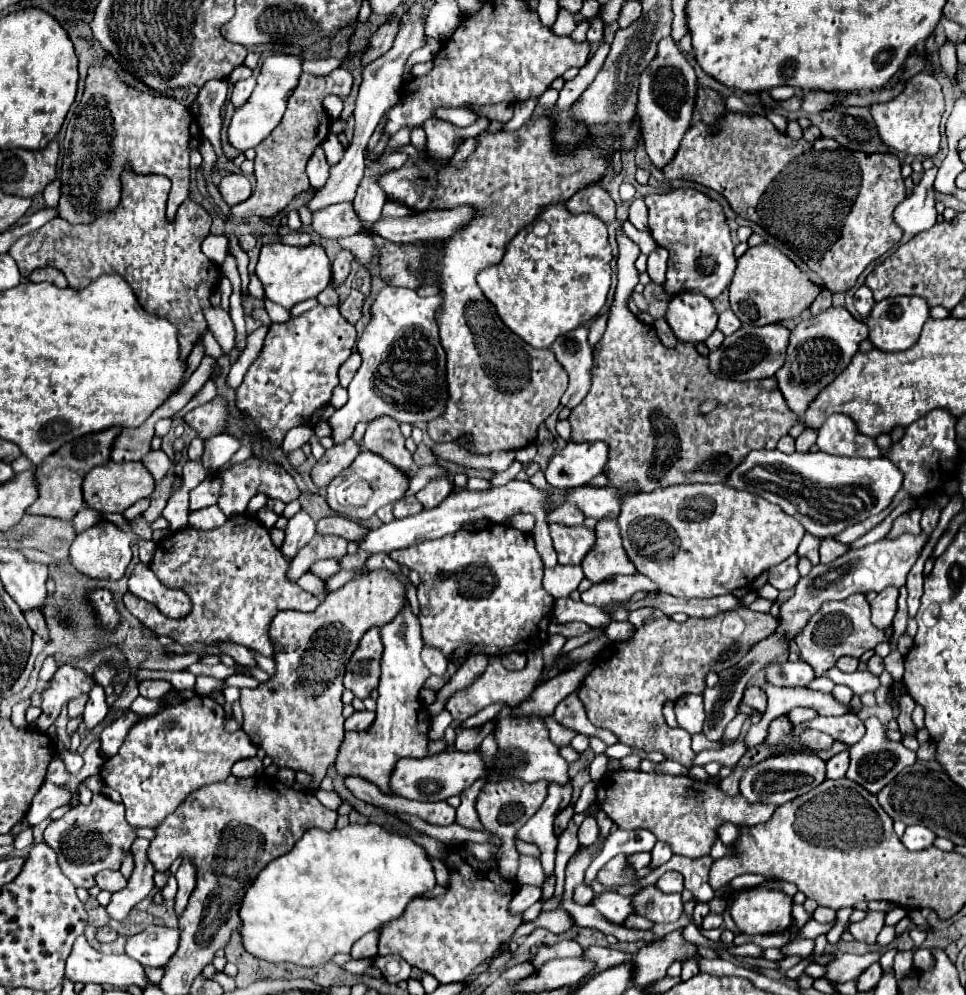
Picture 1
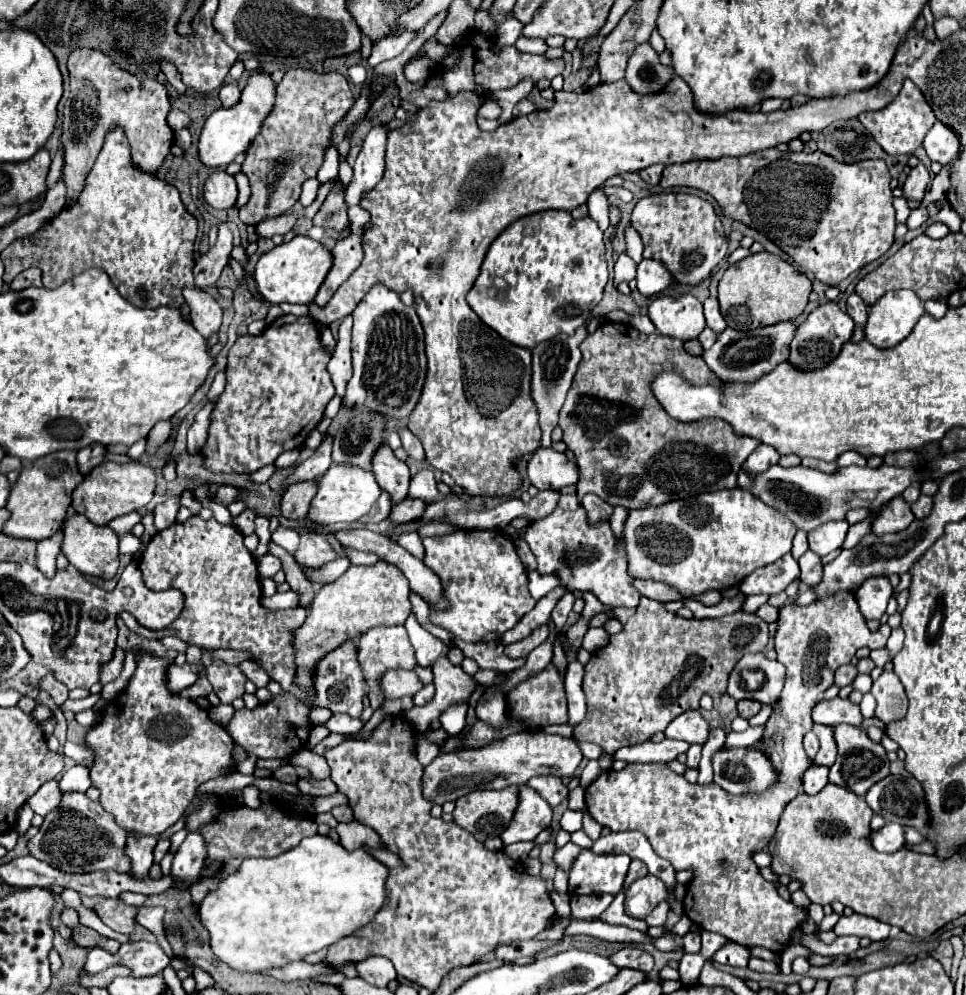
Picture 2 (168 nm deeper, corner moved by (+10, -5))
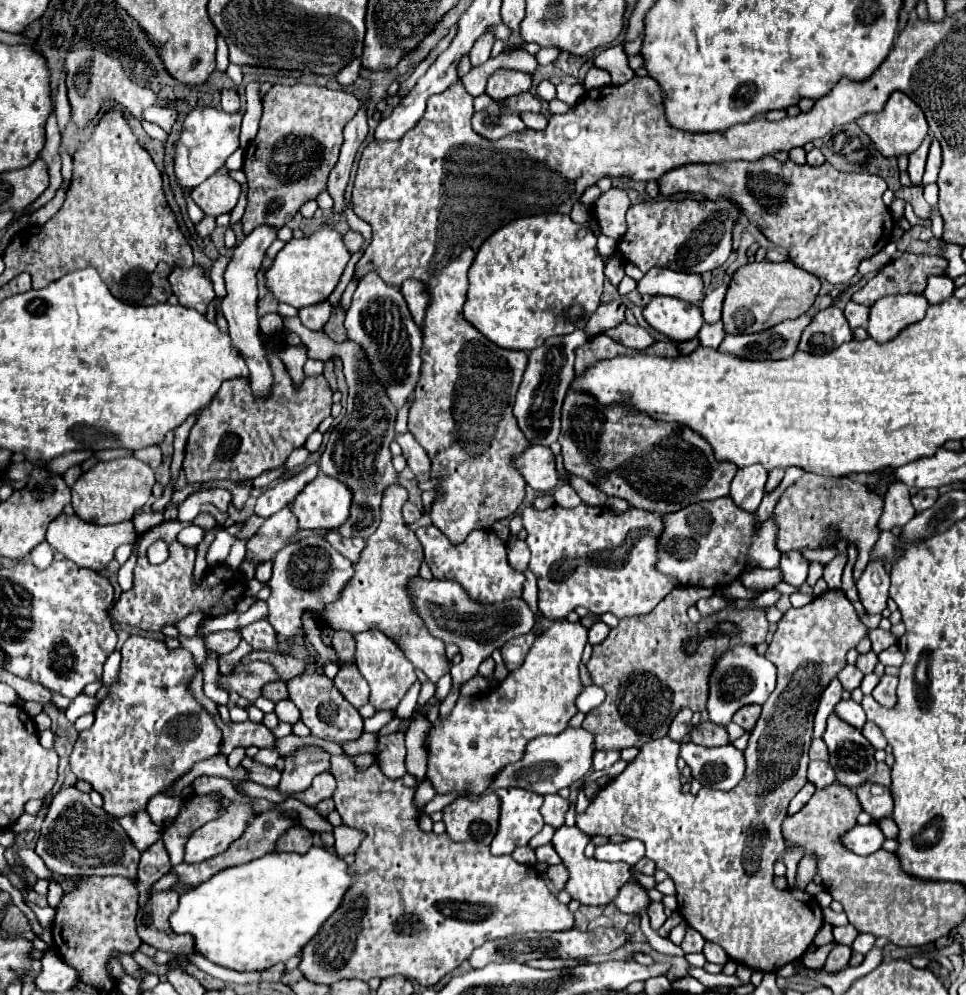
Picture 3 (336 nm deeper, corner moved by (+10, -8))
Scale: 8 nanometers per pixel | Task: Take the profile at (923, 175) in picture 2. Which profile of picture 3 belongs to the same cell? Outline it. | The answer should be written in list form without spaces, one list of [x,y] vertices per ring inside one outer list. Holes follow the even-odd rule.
[[[928,135],[922,145],[910,153],[910,163],[908,163],[908,175],[910,175],[910,181],[912,185],[922,185],[922,175],[924,175],[924,167],[926,167],[926,155],[928,155],[928,147],[930,147],[930,141],[932,141],[932,135]]]

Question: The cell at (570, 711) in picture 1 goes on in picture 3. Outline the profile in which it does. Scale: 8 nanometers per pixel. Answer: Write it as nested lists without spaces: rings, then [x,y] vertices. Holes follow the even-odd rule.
[[[682,743],[680,757],[694,771],[694,779],[698,779],[704,787],[730,791],[744,779],[744,753],[732,743],[712,749]]]

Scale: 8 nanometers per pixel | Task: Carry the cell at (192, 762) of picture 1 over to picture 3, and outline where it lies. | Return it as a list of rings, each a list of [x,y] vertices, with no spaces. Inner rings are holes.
[[[130,635],[120,653],[120,683],[114,685],[108,691],[106,699],[96,707],[94,725],[78,735],[74,751],[70,755],[70,767],[74,775],[88,781],[92,789],[102,795],[104,809],[114,817],[140,813],[140,809],[146,811],[146,805],[154,795],[172,789],[174,783],[184,777],[198,761],[218,755],[222,739],[222,733],[214,725],[212,717],[196,703],[196,699],[186,689],[198,667],[184,647],[170,651],[162,641]]]

